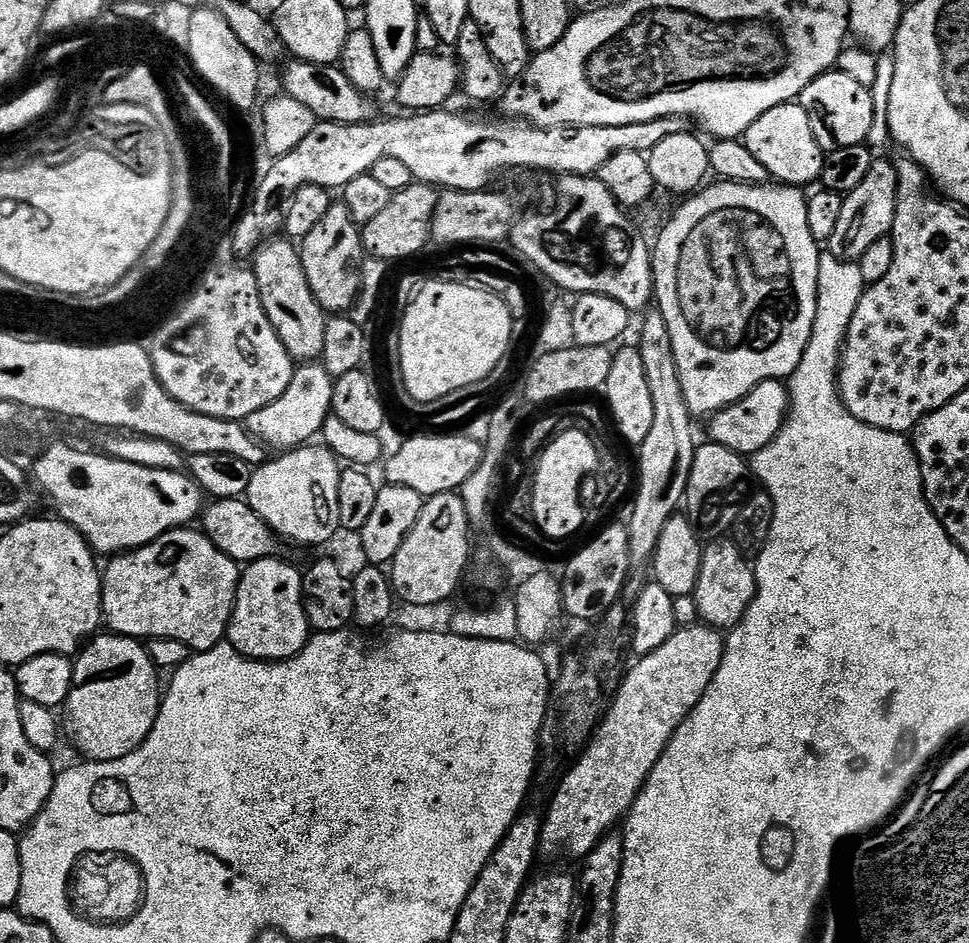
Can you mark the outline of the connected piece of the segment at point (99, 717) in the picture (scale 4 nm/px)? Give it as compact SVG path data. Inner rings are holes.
M97 635L75 657L72 689L68 695L68 701L62 705L63 735L84 755L81 757L88 762L93 760L110 762L118 758L126 758L126 754L138 750L138 746L142 746L142 742L150 734L160 713L161 673L158 671L156 663L150 658L147 647L141 641L132 639L131 636L107 635Z

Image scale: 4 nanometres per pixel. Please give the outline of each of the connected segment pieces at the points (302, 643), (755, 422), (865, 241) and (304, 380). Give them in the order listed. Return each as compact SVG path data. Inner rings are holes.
M276 559L254 560L241 571L238 594L228 623L227 643L252 660L288 660L308 644L310 629L304 609L301 569Z
M767 380L754 386L754 390L750 390L750 394L742 397L737 404L726 406L721 412L713 412L707 421L707 424L709 423L707 439L713 444L726 446L726 450L734 450L740 456L751 458L758 450L762 450L762 446L770 446L770 442L774 442L774 438L782 430L785 418L788 417L789 407L790 397L787 383L784 380Z
M873 159L870 174L866 174L866 182L853 192L844 196L842 218L838 218L838 227L828 239L827 251L839 260L858 262L874 242L885 239L891 233L894 214L896 213L896 191L898 190L898 174L895 163L890 159Z
M301 363L292 375L286 394L246 418L248 433L272 450L291 450L315 441L323 433L324 423L332 415L333 383L334 378L326 371L323 363Z

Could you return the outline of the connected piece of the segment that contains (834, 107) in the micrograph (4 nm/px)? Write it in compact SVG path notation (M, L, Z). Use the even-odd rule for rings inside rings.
M829 70L812 80L810 86L799 96L798 102L810 114L810 124L814 126L814 136L824 147L825 153L831 154L846 146L858 146L867 141L870 126L875 120L875 98L872 89L852 78L841 70Z

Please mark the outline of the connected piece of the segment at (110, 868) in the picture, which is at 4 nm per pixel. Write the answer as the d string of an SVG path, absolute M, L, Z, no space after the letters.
M105 847L88 848L76 855L73 869L65 879L65 901L76 920L120 927L134 918L144 901L144 875L129 856Z

